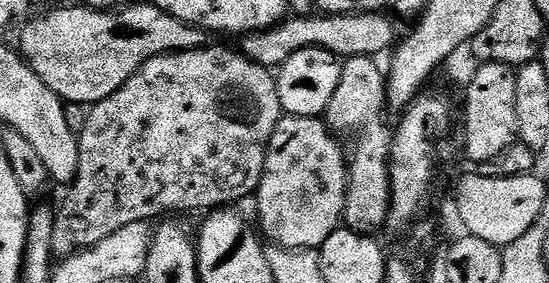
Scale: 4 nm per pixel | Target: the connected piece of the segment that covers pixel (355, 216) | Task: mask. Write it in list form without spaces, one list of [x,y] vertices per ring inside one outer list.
[[[364,54],[347,58],[341,62],[339,88],[335,88],[335,96],[331,96],[331,104],[327,104],[323,121],[338,136],[353,138],[353,150],[348,151],[349,191],[345,197],[344,225],[359,234],[372,235],[373,230],[384,227],[389,220],[389,201],[391,200],[391,184],[389,183],[389,153],[393,147],[393,130],[385,123],[387,115],[387,74],[376,57]]]

